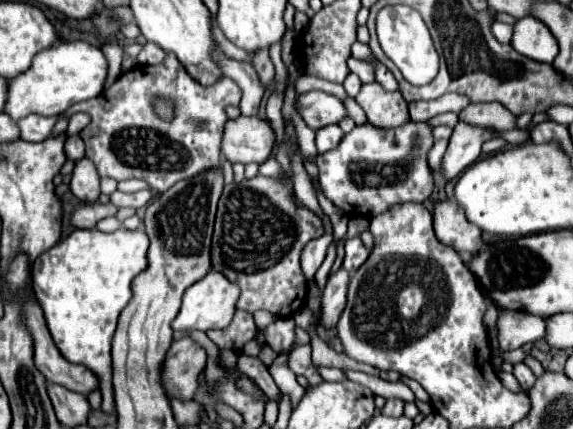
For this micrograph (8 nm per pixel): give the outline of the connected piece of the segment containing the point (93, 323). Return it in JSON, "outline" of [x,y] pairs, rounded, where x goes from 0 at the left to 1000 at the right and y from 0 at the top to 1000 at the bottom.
{"outline":[[[131,534],[82,590],[68,594],[61,627],[56,627],[58,678],[75,716],[99,814],[117,841],[155,855],[176,883],[180,963],[201,958],[190,809],[204,762],[204,739],[232,692],[229,655],[257,622],[257,576],[260,557],[246,534],[204,534],[197,543]]]}

